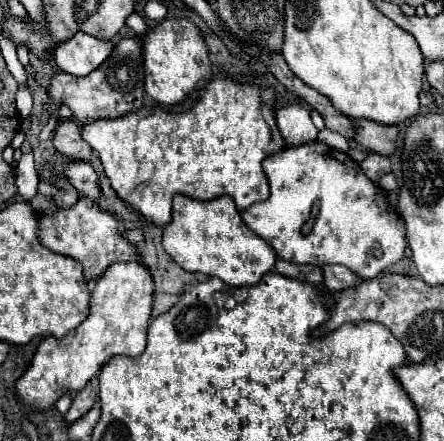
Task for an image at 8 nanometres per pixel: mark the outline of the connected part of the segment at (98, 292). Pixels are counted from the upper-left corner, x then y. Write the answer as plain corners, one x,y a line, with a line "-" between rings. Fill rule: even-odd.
114,262
98,278
92,292
90,316
64,338
48,336
36,350
26,374
16,382
16,394
26,406
50,408
66,392
82,390
92,376
116,354
140,356
146,348
154,280
142,262

